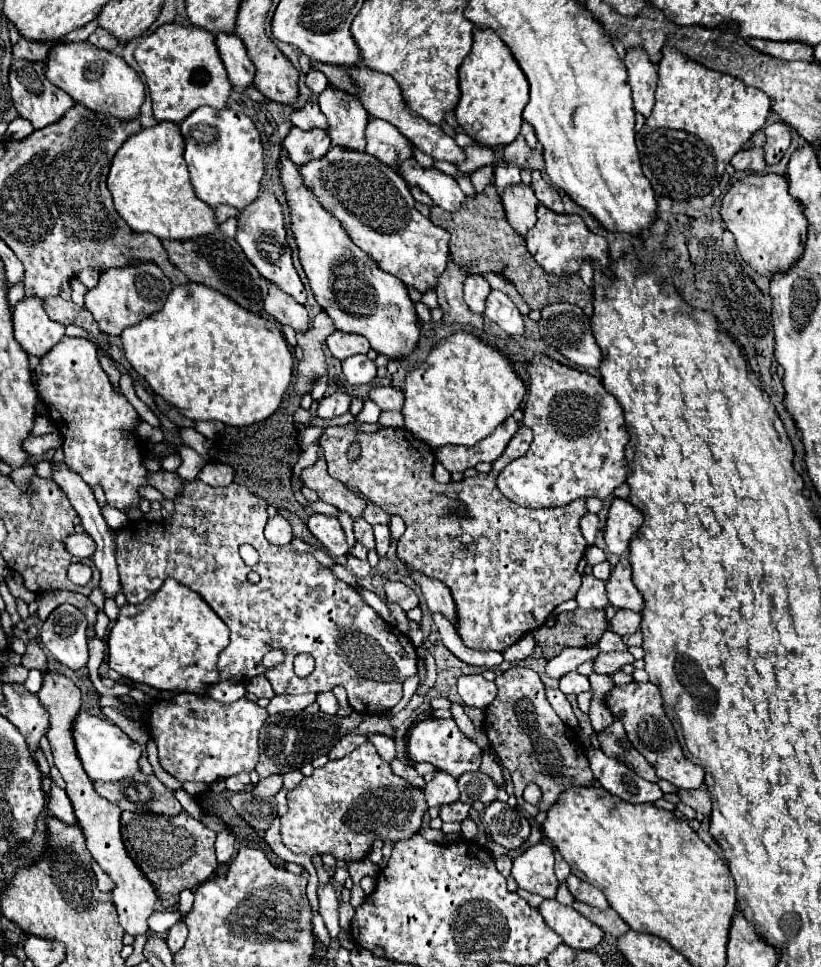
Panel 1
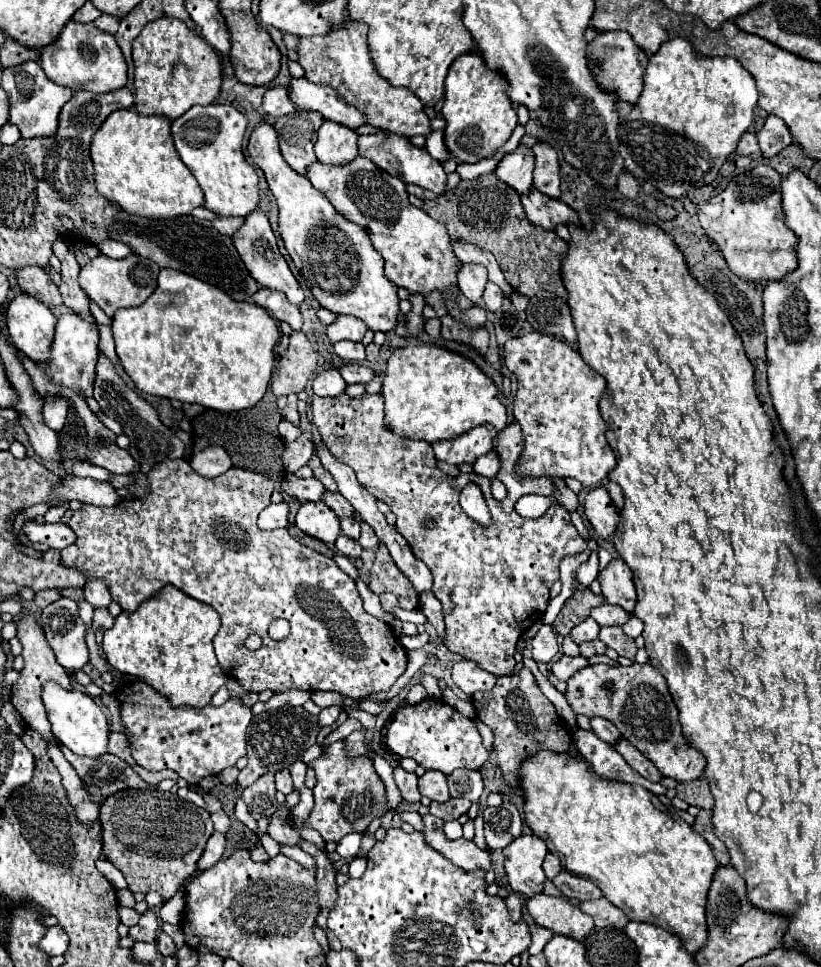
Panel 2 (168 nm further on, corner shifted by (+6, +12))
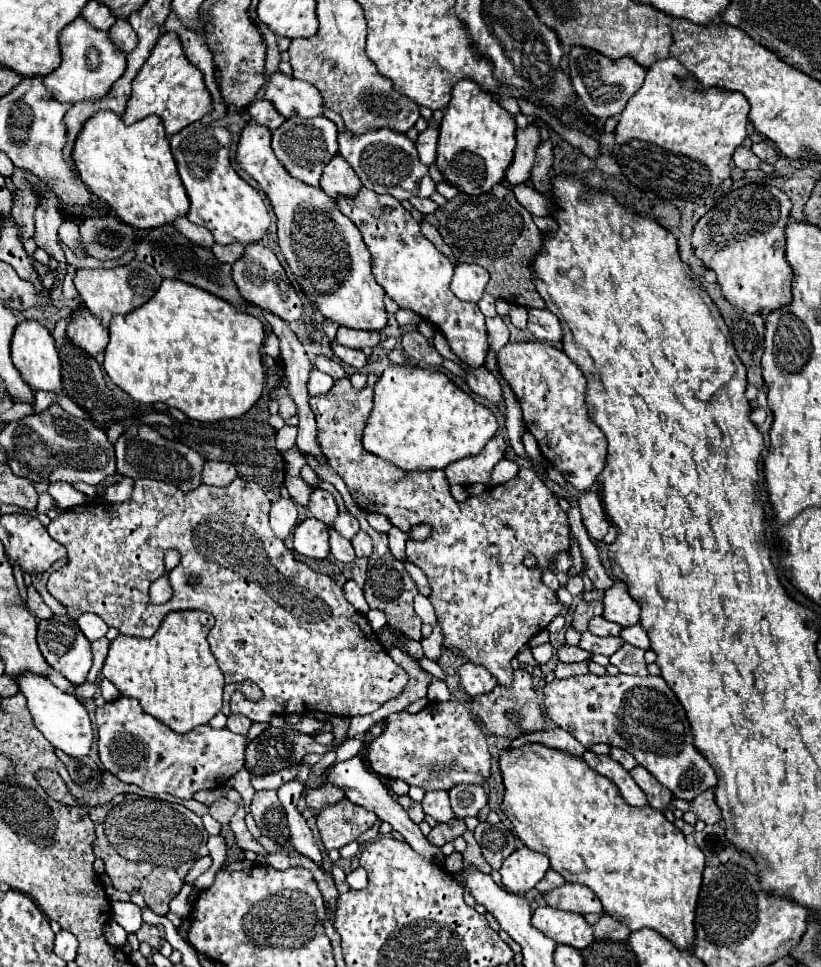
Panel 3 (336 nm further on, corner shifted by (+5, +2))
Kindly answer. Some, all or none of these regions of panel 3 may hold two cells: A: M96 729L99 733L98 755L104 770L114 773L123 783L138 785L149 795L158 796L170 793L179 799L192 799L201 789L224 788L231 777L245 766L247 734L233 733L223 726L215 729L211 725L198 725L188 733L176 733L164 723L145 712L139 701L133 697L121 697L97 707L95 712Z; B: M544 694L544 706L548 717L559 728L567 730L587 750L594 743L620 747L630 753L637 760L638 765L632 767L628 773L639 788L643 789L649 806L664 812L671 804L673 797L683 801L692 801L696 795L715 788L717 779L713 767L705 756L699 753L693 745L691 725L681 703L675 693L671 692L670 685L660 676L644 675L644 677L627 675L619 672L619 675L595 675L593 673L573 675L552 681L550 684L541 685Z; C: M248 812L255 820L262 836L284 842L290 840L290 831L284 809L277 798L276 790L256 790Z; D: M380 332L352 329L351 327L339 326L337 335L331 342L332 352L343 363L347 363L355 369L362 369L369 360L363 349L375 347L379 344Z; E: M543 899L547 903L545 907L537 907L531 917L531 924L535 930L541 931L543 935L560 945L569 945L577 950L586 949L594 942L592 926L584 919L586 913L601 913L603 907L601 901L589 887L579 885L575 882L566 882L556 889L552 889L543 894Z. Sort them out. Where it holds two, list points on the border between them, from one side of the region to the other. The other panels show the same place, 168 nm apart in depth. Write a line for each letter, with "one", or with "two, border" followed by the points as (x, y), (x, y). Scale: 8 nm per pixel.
A: one
B: two, border (638, 765), (641, 764), (648, 770), (674, 796)
C: one
D: two, border (332, 342), (347, 346), (362, 350)
E: two, border (547, 906), (579, 912), (582, 915)

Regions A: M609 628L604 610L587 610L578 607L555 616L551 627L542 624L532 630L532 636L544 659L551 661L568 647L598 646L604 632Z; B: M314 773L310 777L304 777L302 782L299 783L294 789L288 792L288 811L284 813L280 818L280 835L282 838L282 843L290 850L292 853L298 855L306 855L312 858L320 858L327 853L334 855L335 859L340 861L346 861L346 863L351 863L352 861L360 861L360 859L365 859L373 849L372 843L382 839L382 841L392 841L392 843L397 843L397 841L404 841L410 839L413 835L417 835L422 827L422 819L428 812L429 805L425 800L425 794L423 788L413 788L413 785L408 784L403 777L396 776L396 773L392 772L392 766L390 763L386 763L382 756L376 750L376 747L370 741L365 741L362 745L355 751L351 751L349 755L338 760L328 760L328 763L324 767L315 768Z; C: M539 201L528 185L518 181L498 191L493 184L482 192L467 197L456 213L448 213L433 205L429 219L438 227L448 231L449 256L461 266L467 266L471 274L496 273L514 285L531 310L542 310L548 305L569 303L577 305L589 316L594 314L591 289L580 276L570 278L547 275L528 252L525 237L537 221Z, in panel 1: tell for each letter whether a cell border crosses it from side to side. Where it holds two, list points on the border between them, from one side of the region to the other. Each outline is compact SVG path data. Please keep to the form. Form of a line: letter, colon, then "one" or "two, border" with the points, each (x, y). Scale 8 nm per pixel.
A: one
B: one
C: two, border (500, 191), (498, 195), (507, 223), (524, 240)

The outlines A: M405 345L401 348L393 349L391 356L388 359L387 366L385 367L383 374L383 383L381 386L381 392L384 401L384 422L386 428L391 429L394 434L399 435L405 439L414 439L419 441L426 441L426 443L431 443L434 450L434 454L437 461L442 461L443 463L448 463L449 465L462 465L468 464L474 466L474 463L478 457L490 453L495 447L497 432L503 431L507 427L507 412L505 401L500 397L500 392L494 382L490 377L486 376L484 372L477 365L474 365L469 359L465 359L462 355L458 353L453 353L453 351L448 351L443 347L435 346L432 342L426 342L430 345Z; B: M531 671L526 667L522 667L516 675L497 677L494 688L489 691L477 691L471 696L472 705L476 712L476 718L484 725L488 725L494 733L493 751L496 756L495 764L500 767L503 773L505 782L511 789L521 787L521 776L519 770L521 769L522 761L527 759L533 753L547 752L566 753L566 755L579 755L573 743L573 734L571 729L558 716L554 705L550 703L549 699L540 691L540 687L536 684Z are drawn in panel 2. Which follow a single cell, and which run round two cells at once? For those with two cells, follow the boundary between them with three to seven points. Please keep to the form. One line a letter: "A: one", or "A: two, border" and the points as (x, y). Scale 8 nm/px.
A: two, border (496, 430), (487, 423), (479, 424), (464, 434), (451, 439), (438, 440), (432, 444)
B: one

